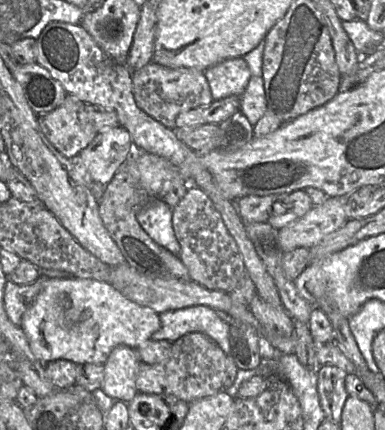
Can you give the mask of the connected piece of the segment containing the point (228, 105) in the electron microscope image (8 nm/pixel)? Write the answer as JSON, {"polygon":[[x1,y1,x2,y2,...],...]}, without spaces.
{"polygon":[[230,96,214,101,210,105,180,113,176,128,193,128,204,124,220,125,235,112,240,111,241,97]]}

